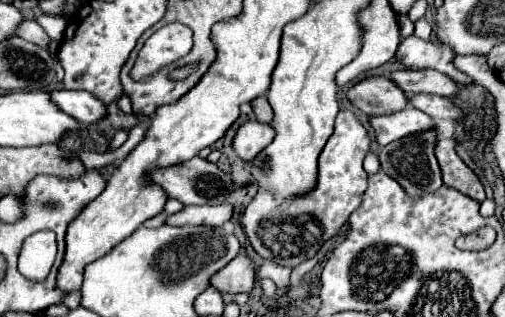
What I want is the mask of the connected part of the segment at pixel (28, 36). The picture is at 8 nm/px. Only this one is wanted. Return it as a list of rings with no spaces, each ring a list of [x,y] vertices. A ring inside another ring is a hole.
[[[25,20],[17,28],[17,36],[23,38],[23,40],[27,40],[27,42],[33,42],[37,46],[43,46],[43,48],[49,48],[49,42],[51,42],[51,38],[47,36],[47,32],[37,22],[33,22],[33,20],[31,22]]]

